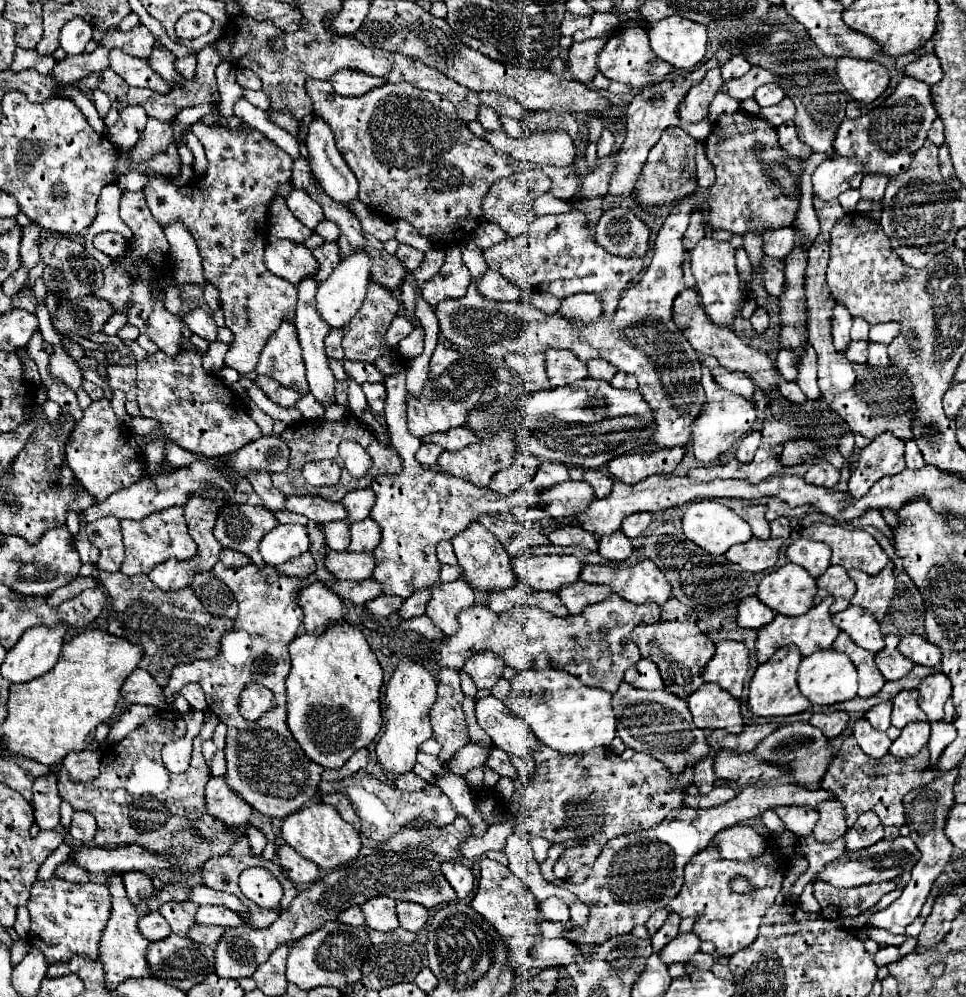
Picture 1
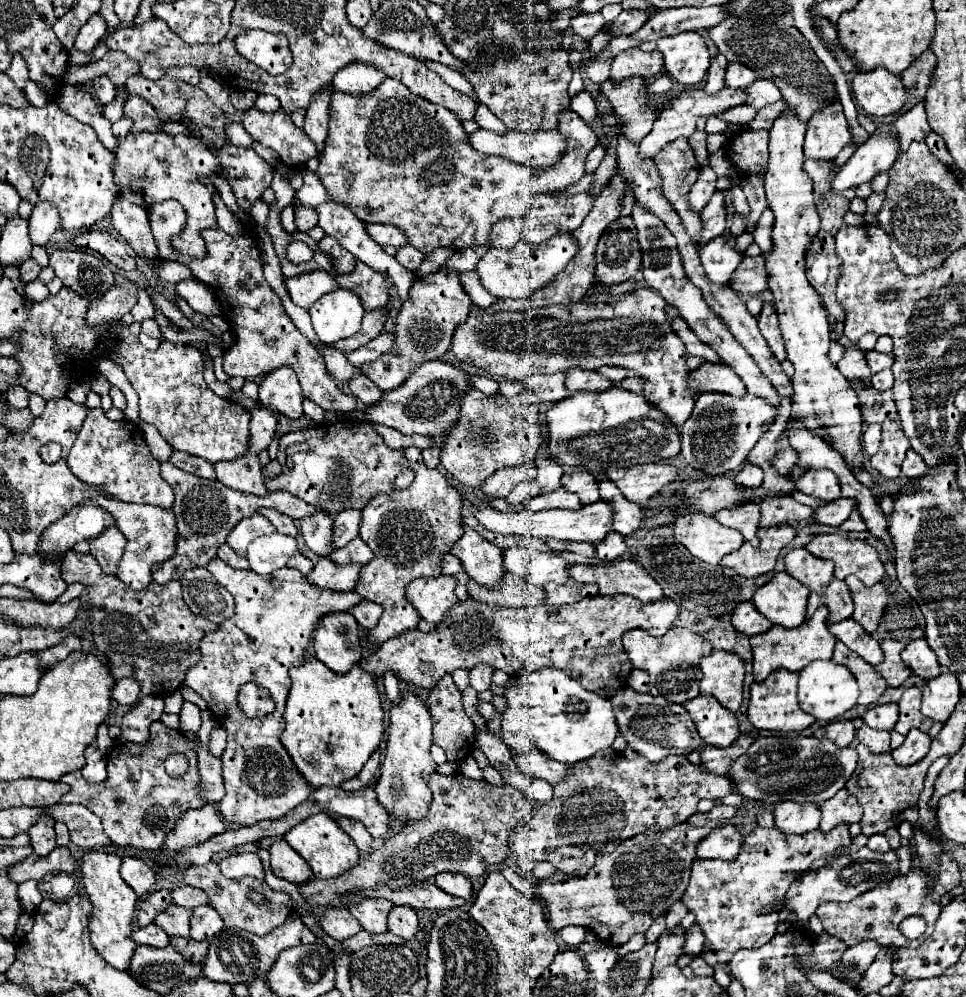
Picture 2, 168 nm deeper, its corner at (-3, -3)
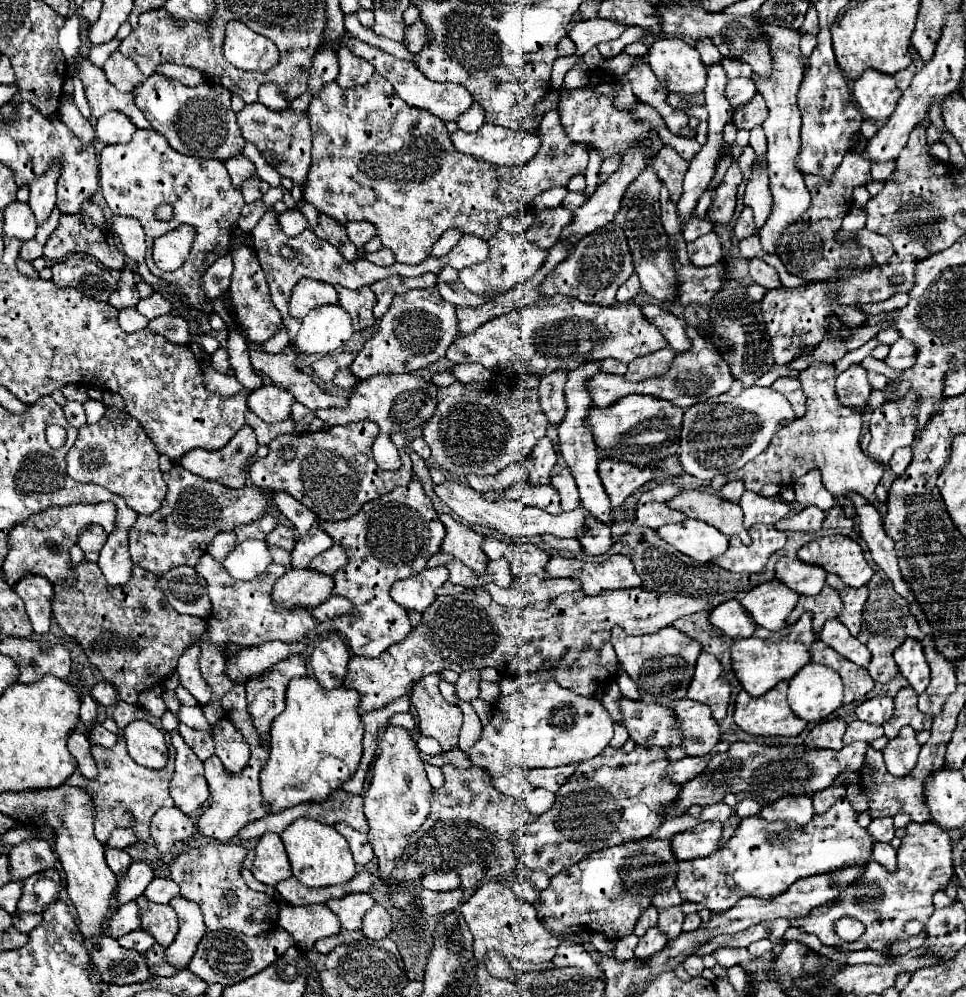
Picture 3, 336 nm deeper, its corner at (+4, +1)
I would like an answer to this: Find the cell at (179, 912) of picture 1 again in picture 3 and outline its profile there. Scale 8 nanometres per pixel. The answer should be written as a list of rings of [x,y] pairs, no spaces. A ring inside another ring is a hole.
[[[143,895],[137,899],[137,905],[139,905],[139,913],[141,913],[141,929],[145,933],[153,935],[153,939],[161,947],[169,947],[179,929],[175,911],[169,909],[169,905],[151,903]]]

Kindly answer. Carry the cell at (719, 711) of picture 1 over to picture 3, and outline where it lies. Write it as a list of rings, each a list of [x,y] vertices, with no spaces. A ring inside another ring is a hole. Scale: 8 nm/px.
[[[677,699],[671,701],[667,709],[673,709],[675,717],[681,723],[681,745],[689,757],[707,755],[719,743],[719,723],[713,719],[707,705],[691,699]]]

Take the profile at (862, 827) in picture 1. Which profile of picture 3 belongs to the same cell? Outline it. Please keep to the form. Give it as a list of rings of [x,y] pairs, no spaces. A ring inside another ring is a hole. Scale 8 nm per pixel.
[[[875,843],[873,859],[891,873],[897,869],[897,851],[889,843]]]

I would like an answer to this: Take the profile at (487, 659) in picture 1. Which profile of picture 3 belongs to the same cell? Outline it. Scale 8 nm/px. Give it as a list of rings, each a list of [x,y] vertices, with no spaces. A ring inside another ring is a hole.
[[[471,669],[471,671],[463,671],[455,683],[455,693],[461,701],[473,701],[479,697],[479,671]]]

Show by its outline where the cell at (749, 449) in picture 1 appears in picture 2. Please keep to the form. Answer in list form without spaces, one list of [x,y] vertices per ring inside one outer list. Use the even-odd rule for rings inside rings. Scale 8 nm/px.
[[[744,463],[744,467],[734,475],[736,483],[742,487],[760,487],[762,477],[764,477],[762,469],[758,465],[752,465],[752,463]]]

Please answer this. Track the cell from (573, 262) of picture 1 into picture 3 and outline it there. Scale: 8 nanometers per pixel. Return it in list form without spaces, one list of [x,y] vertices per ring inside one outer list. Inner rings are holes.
[[[497,231],[491,239],[489,239],[489,257],[487,261],[461,269],[459,271],[459,281],[473,293],[507,293],[509,289],[513,289],[515,285],[527,281],[529,277],[533,277],[533,273],[545,263],[547,251],[539,249],[535,245],[531,245],[525,235],[509,235],[505,231]]]

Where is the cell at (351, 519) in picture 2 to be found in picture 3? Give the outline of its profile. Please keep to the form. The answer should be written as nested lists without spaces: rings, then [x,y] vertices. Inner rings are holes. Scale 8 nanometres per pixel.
[[[315,523],[313,529],[309,529],[309,533],[303,535],[303,537],[295,543],[295,547],[293,547],[293,551],[291,551],[291,553],[293,553],[293,563],[291,563],[291,567],[305,569],[315,555],[323,553],[323,551],[329,549],[331,545],[333,545],[331,537],[329,537],[325,531],[321,531],[321,527]]]

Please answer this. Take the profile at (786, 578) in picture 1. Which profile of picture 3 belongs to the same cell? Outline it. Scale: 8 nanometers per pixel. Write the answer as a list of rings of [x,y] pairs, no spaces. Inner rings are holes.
[[[773,579],[751,589],[741,599],[741,605],[759,627],[779,631],[785,627],[785,619],[797,605],[797,599],[797,593],[793,593],[781,581]]]

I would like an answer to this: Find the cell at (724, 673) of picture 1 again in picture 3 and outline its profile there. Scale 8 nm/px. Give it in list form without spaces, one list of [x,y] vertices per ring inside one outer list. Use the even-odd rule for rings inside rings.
[[[701,653],[697,659],[693,681],[687,691],[687,699],[707,705],[711,709],[713,719],[721,721],[727,713],[729,697],[731,697],[731,685],[721,675],[721,663],[713,655]]]

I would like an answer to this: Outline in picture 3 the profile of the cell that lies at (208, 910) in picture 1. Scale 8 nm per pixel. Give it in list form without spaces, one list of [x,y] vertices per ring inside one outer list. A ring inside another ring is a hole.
[[[175,897],[173,901],[169,901],[169,905],[177,913],[179,933],[177,933],[175,941],[165,949],[165,961],[177,969],[187,969],[201,937],[205,935],[203,915],[195,903],[191,903],[183,897]]]

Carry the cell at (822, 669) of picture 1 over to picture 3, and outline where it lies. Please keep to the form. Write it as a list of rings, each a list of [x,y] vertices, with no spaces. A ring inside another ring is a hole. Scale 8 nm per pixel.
[[[807,663],[791,681],[787,701],[803,721],[821,721],[843,703],[843,681],[833,669]]]

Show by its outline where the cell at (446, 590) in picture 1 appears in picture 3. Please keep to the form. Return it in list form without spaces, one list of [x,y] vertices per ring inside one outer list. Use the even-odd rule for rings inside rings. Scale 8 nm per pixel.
[[[435,567],[435,569],[423,569],[421,573],[395,581],[391,587],[391,597],[395,603],[399,603],[405,609],[415,609],[423,613],[433,601],[435,591],[447,581],[447,569]]]

